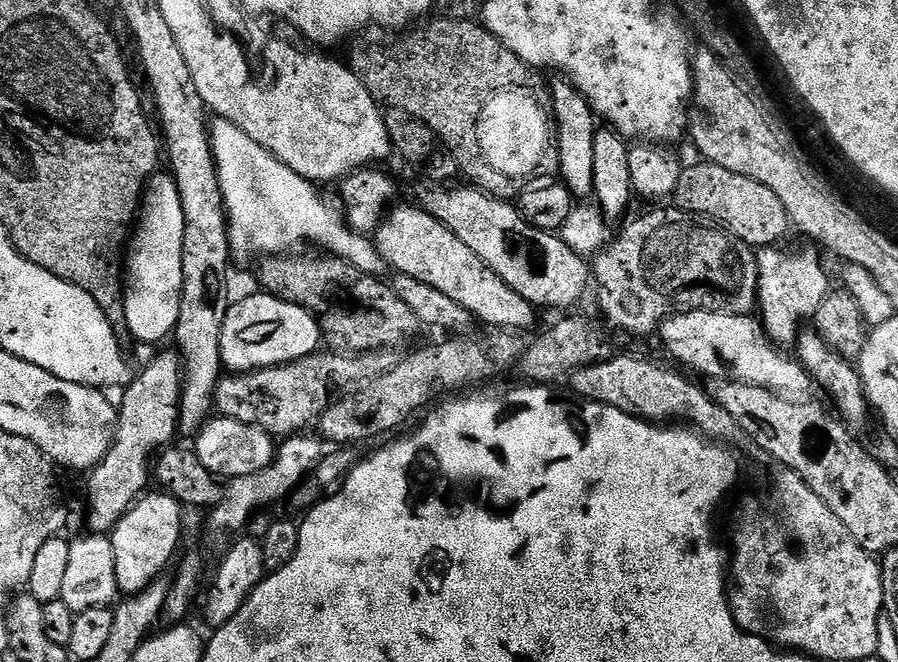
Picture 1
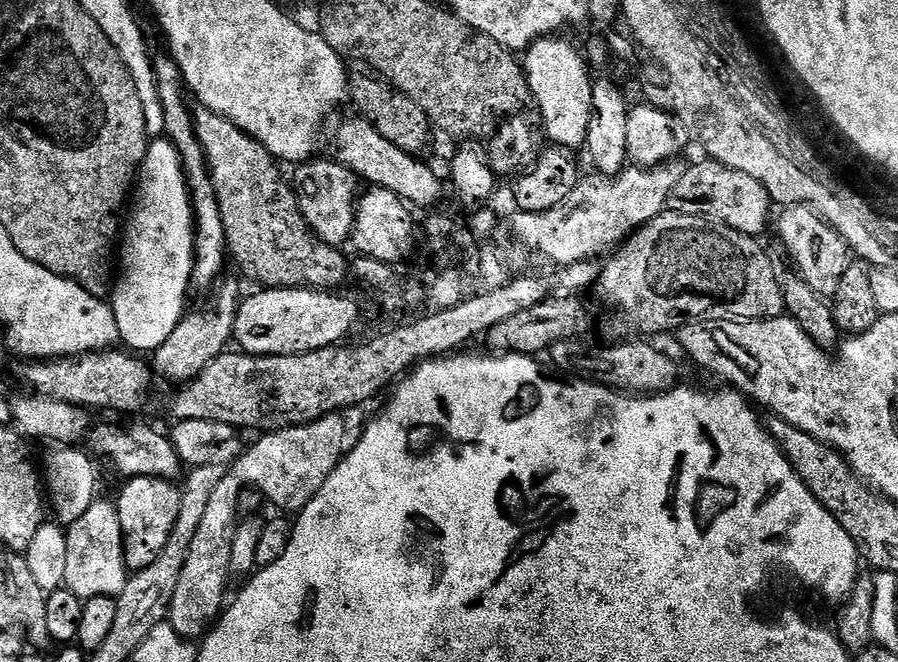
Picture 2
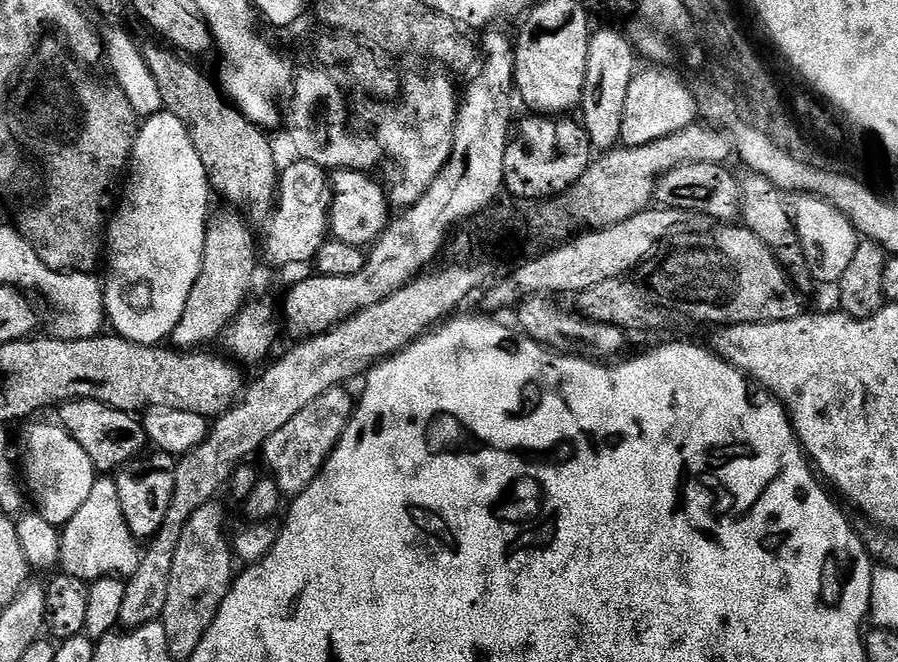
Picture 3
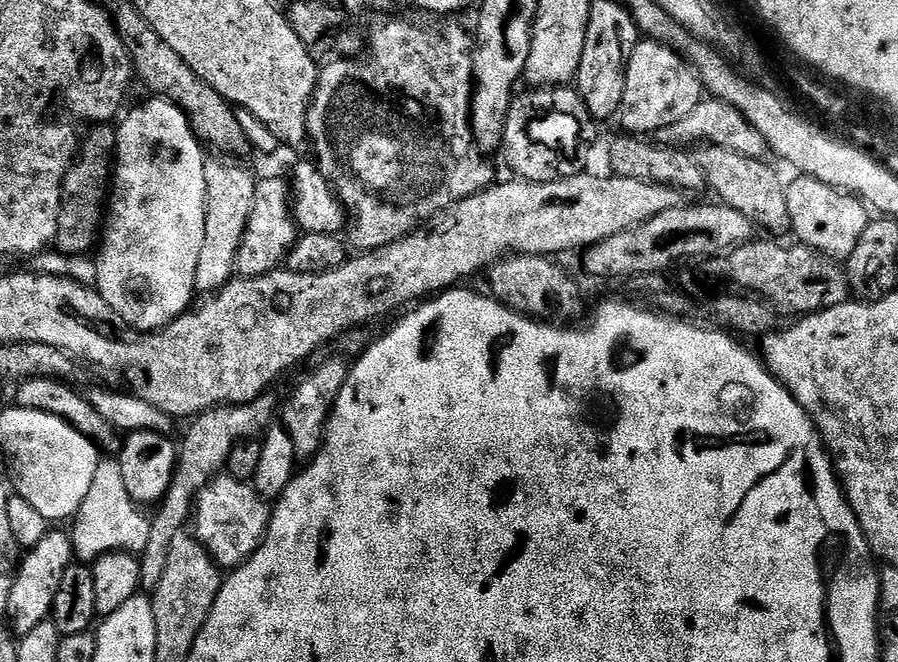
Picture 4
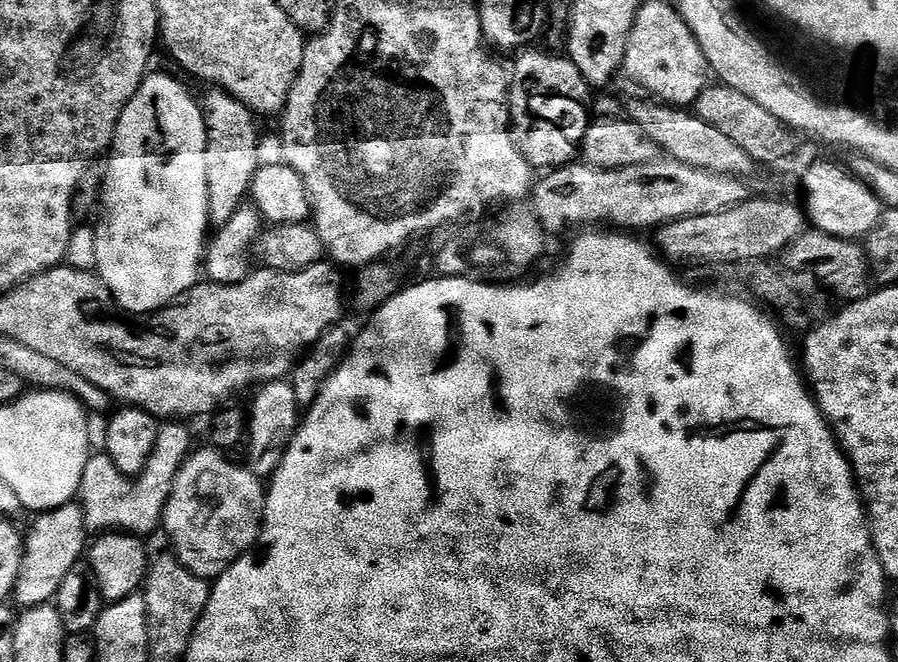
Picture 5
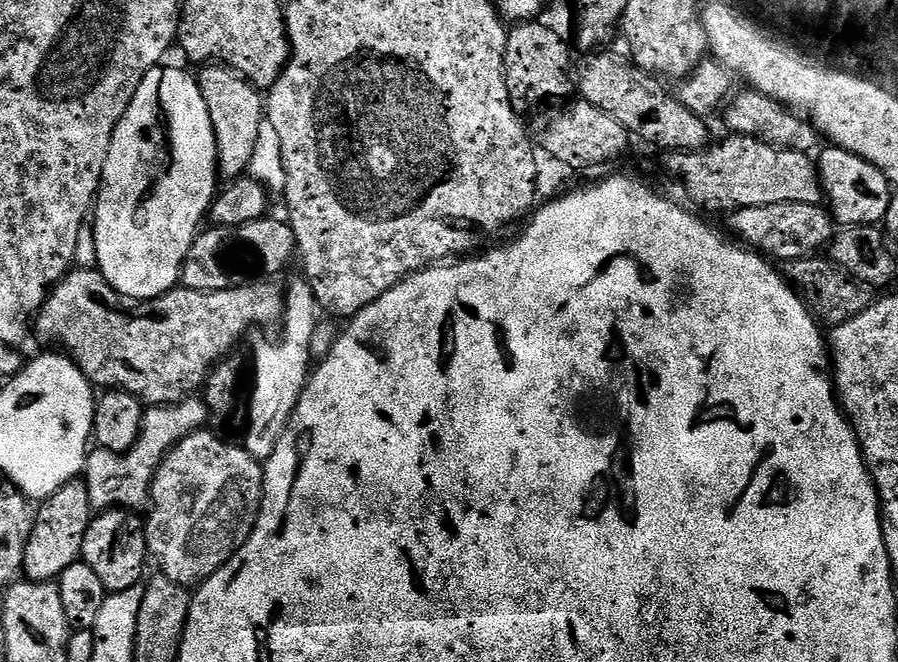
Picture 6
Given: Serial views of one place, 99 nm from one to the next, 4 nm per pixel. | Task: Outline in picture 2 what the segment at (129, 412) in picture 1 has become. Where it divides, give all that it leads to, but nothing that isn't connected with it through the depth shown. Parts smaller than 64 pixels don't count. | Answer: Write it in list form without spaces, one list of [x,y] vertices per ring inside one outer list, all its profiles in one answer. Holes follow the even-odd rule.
[[[227,280],[211,293],[212,308],[204,308],[201,312],[189,311],[178,322],[178,326],[174,326],[170,338],[166,338],[166,342],[162,342],[162,346],[151,353],[150,367],[157,377],[165,376],[166,379],[173,380],[173,385],[176,386],[193,380],[233,343],[232,331],[236,312],[240,309],[242,291],[234,281]]]

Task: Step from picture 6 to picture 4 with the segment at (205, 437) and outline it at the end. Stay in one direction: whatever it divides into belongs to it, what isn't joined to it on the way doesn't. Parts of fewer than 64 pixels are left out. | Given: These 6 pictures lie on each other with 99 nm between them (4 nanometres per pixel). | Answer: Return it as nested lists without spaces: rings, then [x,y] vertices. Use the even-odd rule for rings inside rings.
[[[217,474],[196,494],[190,528],[196,541],[221,569],[235,570],[259,550],[268,529],[269,515],[269,501],[257,495],[251,483]]]

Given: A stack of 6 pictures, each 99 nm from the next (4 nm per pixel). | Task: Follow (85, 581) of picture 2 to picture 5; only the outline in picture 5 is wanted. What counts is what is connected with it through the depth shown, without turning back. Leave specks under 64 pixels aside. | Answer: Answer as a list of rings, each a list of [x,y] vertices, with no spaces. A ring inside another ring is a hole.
[[[164,422],[152,457],[139,476],[133,478],[122,474],[107,454],[89,455],[86,470],[82,470],[82,482],[78,503],[84,509],[84,524],[89,533],[130,532],[134,536],[148,538],[152,531],[161,527],[164,507],[172,493],[176,476],[184,461],[193,451],[192,432],[184,422]]]

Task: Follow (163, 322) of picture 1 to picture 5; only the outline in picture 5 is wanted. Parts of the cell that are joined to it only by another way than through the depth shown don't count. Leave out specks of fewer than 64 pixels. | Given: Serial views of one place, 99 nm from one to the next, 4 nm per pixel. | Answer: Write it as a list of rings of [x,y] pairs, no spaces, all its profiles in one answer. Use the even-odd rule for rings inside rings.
[[[145,75],[144,80],[140,83],[140,89],[136,91],[134,98],[126,106],[126,110],[122,110],[122,118],[118,118],[118,126],[112,139],[110,155],[107,157],[107,160],[109,159],[108,169],[104,172],[104,192],[102,188],[98,196],[100,221],[95,221],[94,224],[96,245],[98,246],[98,262],[96,263],[95,273],[99,276],[101,282],[108,287],[111,299],[114,301],[117,309],[123,310],[125,313],[131,314],[136,318],[140,318],[143,312],[151,314],[177,303],[181,297],[196,287],[202,276],[202,257],[206,252],[206,237],[210,232],[210,225],[208,223],[206,126],[204,125],[204,113],[200,111],[197,97],[192,97],[174,77],[152,75]]]

